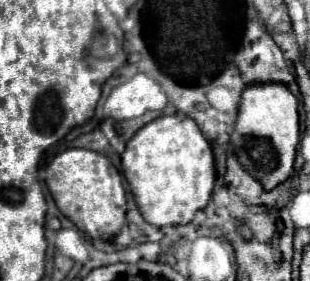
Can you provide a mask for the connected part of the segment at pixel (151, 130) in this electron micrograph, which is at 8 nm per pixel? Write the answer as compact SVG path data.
M185 114L159 116L145 124L127 142L121 154L121 167L139 212L153 226L187 224L211 200L215 184L213 152L195 120Z

